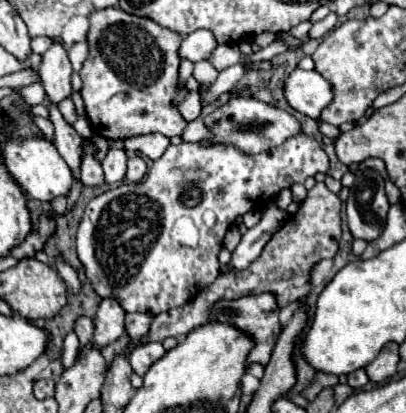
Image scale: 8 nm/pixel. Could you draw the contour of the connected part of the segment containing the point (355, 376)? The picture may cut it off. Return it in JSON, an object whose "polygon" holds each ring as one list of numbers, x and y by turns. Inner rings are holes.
{"polygon":[[359,368,359,370,355,370,353,374,347,376,347,384,349,384,351,388,355,388,355,390,363,388,367,382,369,382,369,378,367,378,367,374,365,374,363,368]]}

